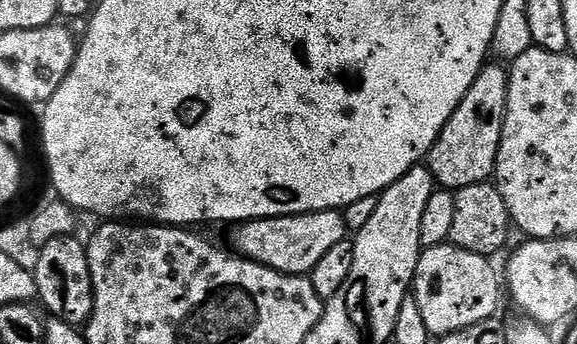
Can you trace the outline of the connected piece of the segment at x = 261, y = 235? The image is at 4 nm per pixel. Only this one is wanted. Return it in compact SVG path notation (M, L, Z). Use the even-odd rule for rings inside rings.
M340 210L331 211L309 211L306 215L281 215L277 219L252 219L246 223L236 224L232 228L233 243L231 247L236 254L261 263L265 267L270 267L276 271L282 271L284 275L304 275L308 276L310 271L319 265L323 253L331 249L331 245L339 245L346 242L347 228L344 214Z

